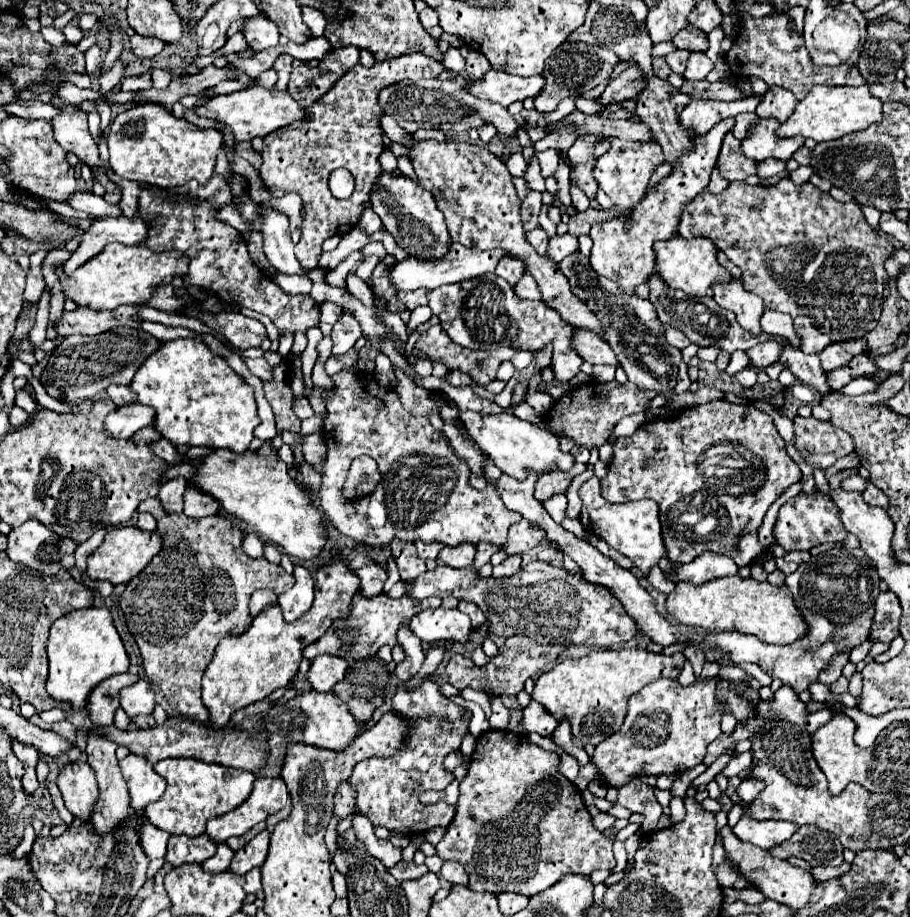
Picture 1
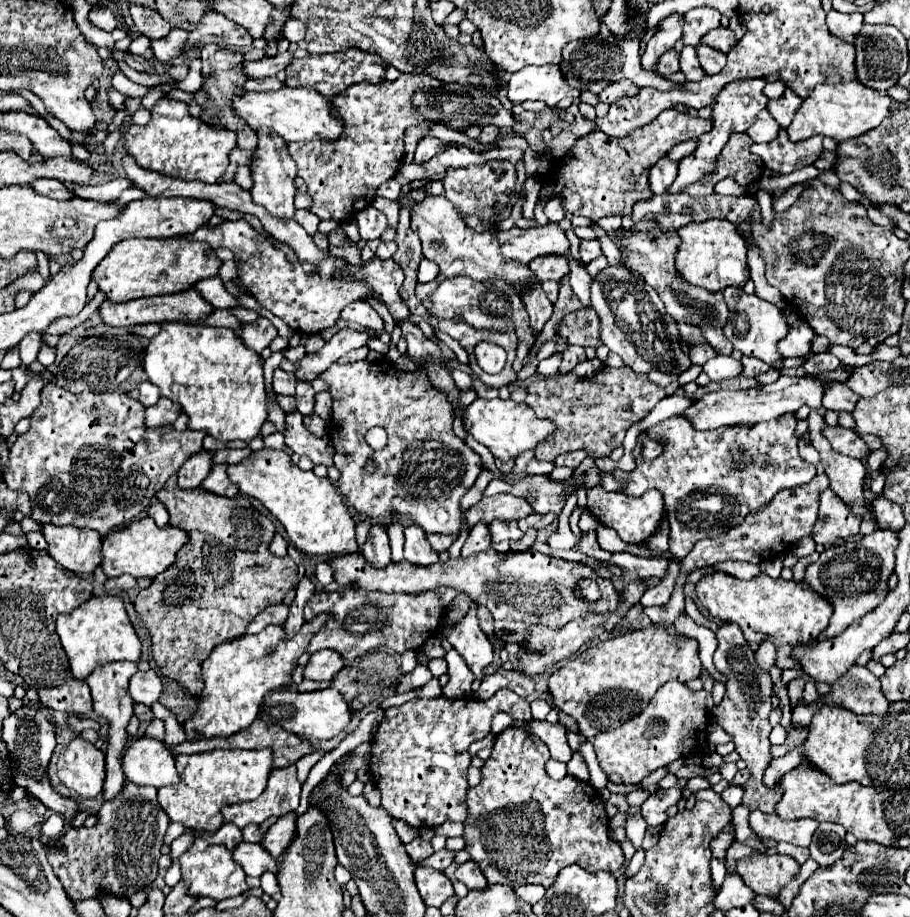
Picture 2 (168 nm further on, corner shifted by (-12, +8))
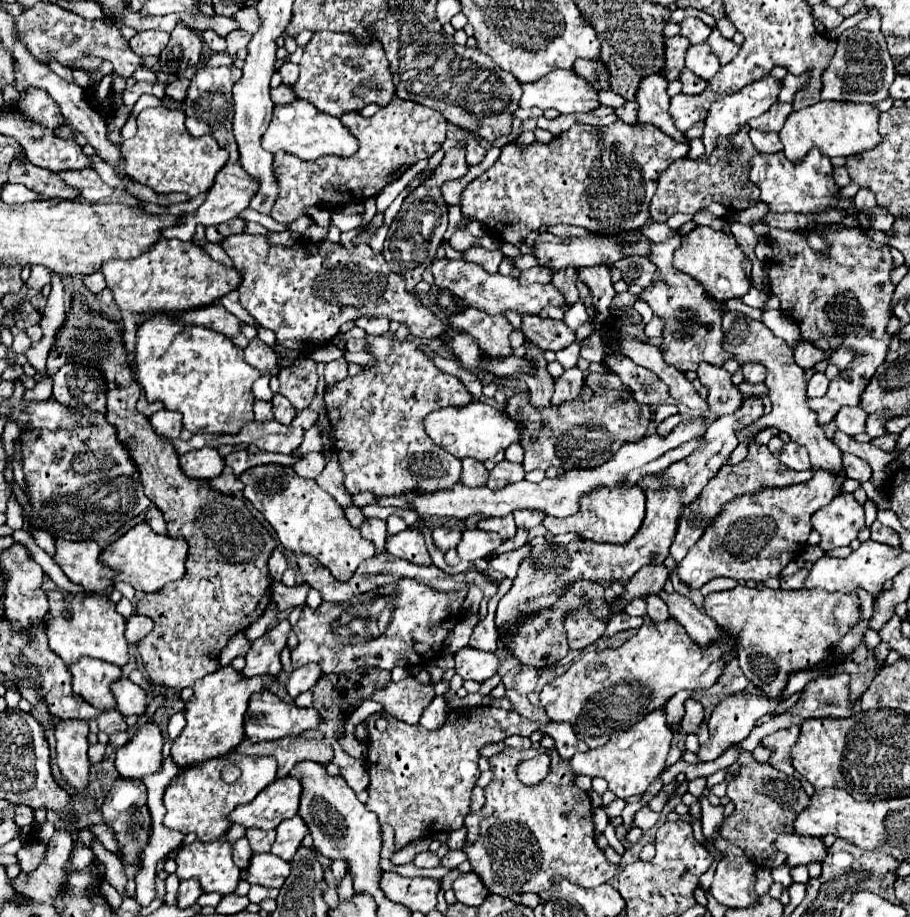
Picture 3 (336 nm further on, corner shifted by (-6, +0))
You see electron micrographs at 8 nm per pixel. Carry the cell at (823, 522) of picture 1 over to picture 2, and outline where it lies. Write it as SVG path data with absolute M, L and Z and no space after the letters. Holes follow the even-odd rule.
M825 489L821 493L821 507L819 507L819 519L813 529L813 539L817 545L829 545L837 539L859 535L859 523L861 517L855 517L831 489Z

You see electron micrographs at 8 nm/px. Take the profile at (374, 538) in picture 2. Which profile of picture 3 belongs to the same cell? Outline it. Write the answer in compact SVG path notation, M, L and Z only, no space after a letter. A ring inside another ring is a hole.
M365 519L365 523L361 525L361 535L375 545L377 555L385 553L385 537L387 537L385 521L381 521L381 519Z

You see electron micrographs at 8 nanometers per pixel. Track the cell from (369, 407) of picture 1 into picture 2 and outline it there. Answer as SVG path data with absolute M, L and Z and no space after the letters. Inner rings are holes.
M357 361L351 365L331 365L321 379L329 383L329 391L333 395L333 413L327 425L335 447L335 467L341 471L341 479L337 489L345 497L347 505L357 511L359 515L373 517L377 521L385 521L389 517L397 517L407 523L415 523L423 527L425 533L443 533L443 535L459 535L461 523L465 521L471 529L475 523L491 523L493 519L509 521L509 519L523 519L533 513L531 505L519 497L501 493L493 497L483 497L475 507L467 513L459 509L459 499L467 493L467 489L475 483L481 471L481 457L469 449L459 437L453 433L453 405L447 401L447 393L439 393L427 381L427 369L417 367L415 371L397 371L391 363L369 363ZM371 427L383 427L389 435L387 445L381 451L373 451L365 443L365 433ZM373 461L375 471L367 473L363 467Z

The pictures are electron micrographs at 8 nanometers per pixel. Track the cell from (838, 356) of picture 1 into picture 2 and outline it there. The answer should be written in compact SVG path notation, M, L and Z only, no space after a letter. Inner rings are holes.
M821 353L821 355L815 355L815 357L809 359L803 367L809 375L821 375L821 373L827 373L827 371L835 371L839 365L841 365L841 361L835 359L835 355Z

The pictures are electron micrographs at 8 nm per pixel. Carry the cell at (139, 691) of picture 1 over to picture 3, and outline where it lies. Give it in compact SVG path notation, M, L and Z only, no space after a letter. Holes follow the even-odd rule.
M125 677L119 679L113 685L113 695L115 695L115 701L117 701L117 709L123 715L143 715L145 713L147 693L139 685L131 683L129 679L125 679Z

